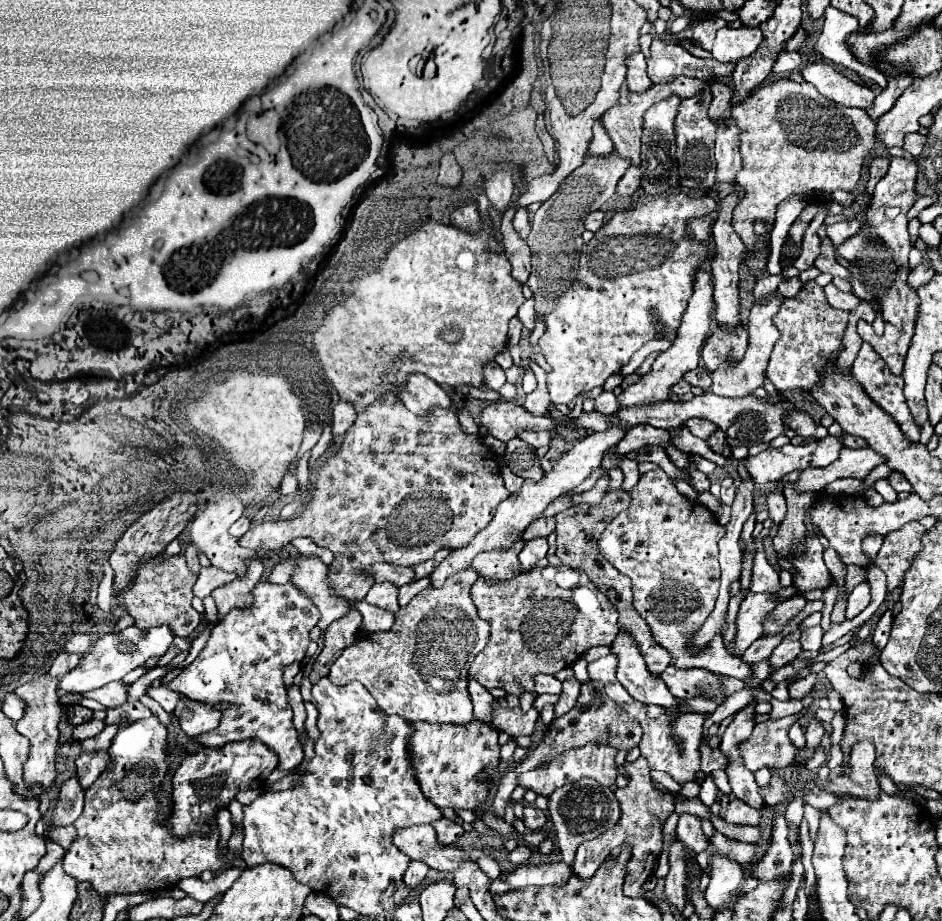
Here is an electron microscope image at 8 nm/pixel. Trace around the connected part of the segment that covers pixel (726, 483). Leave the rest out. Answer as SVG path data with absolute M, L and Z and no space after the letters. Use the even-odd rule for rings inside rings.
M725 478L725 480L721 482L721 496L719 496L719 500L721 500L723 504L731 504L731 502L733 502L733 498L735 498L733 478Z

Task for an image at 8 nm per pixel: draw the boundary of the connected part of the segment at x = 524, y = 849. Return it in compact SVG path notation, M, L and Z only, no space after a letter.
M519 844L515 850L511 850L511 852L507 854L507 860L509 860L509 864L513 864L513 866L521 866L521 864L527 864L527 860L531 858L531 854L533 854L533 850L531 850L529 846Z

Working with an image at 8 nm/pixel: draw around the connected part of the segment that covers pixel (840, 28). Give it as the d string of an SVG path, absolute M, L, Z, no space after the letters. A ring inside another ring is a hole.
M829 6L825 10L825 26L823 26L823 32L817 40L817 52L831 60L833 64L841 64L849 70L855 70L859 76L867 78L867 80L873 80L877 82L881 88L887 86L887 78L875 70L873 66L865 66L861 62L857 62L853 58L853 54L849 52L845 40L851 32L859 30L859 24L857 24L857 18L841 12L841 10L835 10L833 6Z

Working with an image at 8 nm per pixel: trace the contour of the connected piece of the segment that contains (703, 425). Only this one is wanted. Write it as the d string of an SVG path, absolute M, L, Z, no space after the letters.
M687 420L685 422L685 426L695 434L695 436L699 436L699 438L703 438L703 440L707 440L713 432L717 432L717 424L715 422L709 422L709 420Z

